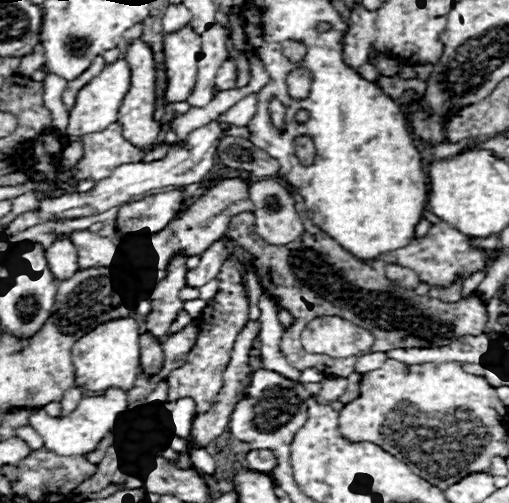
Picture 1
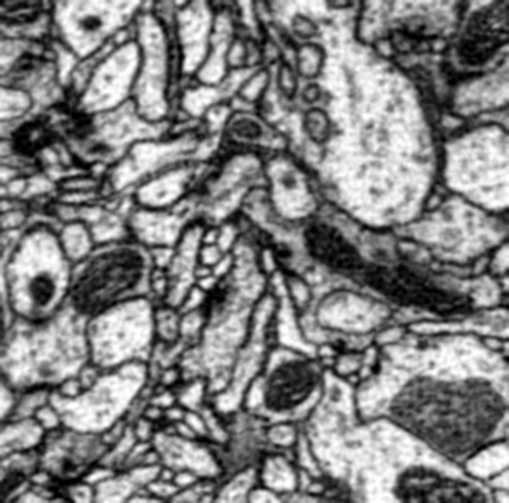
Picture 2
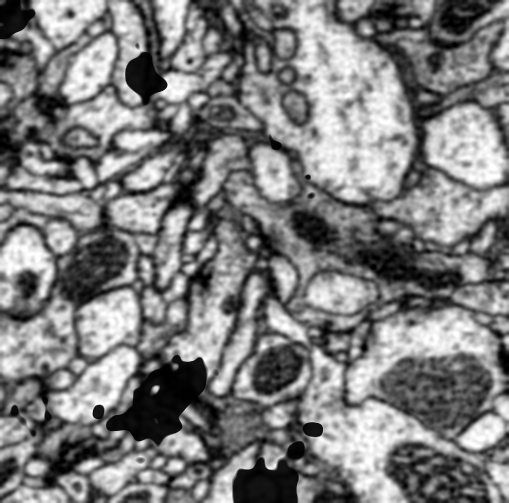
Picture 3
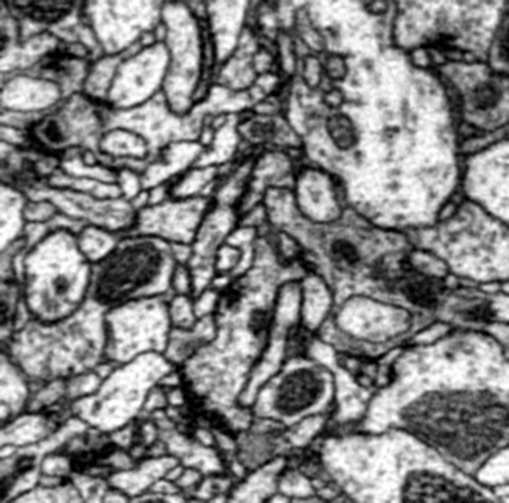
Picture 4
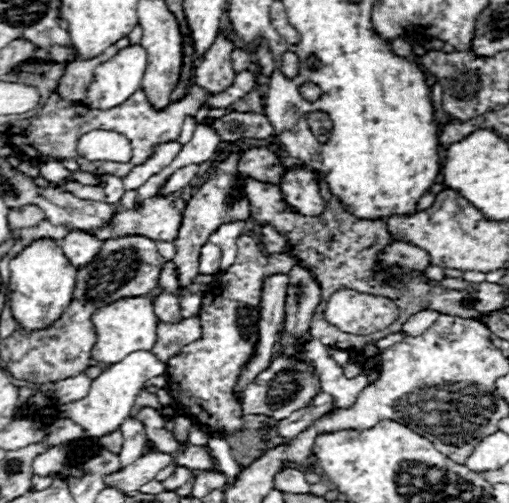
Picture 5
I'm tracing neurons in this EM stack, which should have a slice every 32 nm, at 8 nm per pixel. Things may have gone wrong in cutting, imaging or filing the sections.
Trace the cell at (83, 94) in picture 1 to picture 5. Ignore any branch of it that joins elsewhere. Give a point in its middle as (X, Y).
(115, 80)

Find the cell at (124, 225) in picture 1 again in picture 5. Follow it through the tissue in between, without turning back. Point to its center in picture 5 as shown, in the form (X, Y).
(180, 178)

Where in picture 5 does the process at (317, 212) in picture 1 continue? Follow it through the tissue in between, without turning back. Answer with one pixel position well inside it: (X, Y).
(384, 155)

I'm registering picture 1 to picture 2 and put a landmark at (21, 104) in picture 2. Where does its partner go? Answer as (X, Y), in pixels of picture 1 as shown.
(9, 124)

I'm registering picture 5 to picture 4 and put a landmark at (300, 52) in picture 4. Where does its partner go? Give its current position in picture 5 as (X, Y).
(277, 47)

